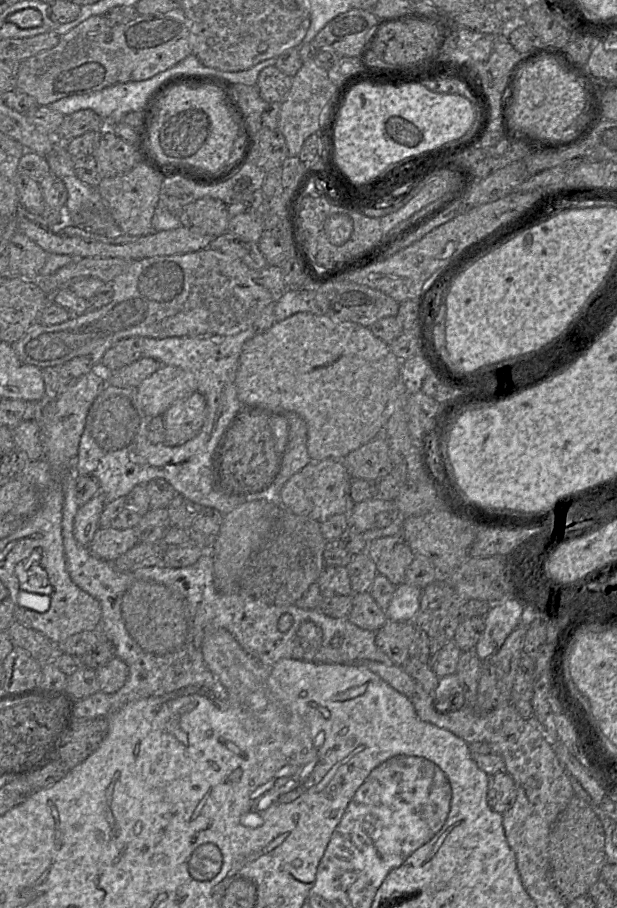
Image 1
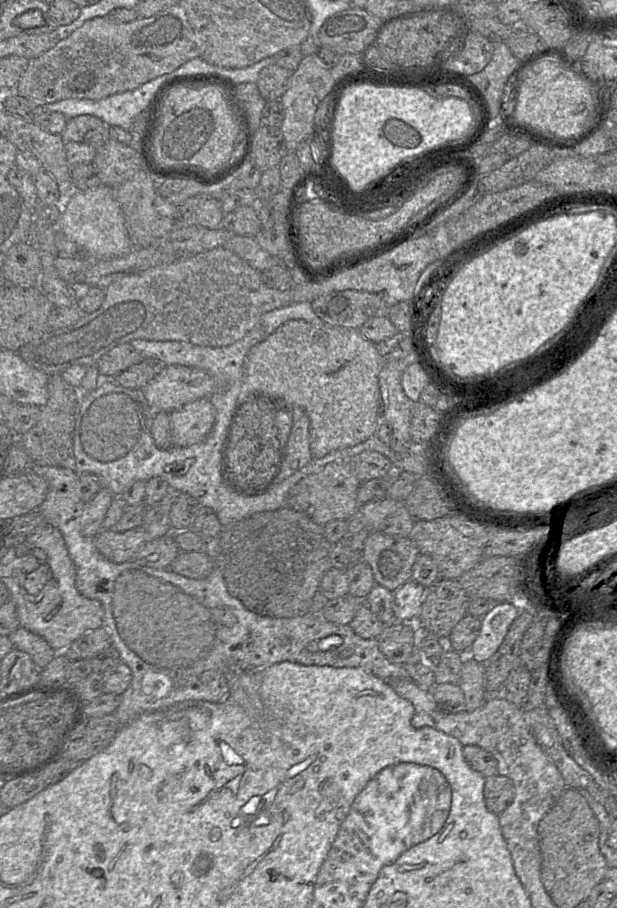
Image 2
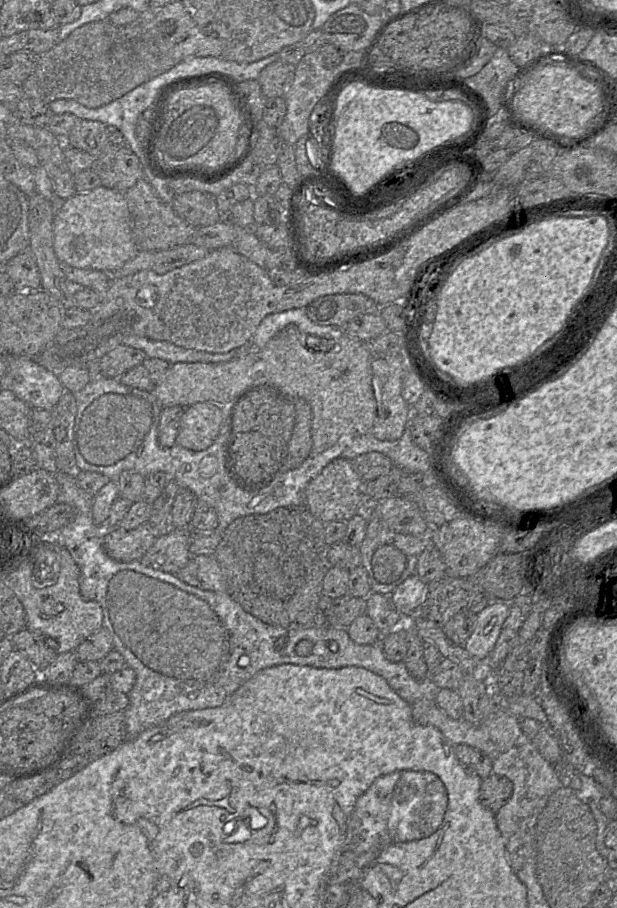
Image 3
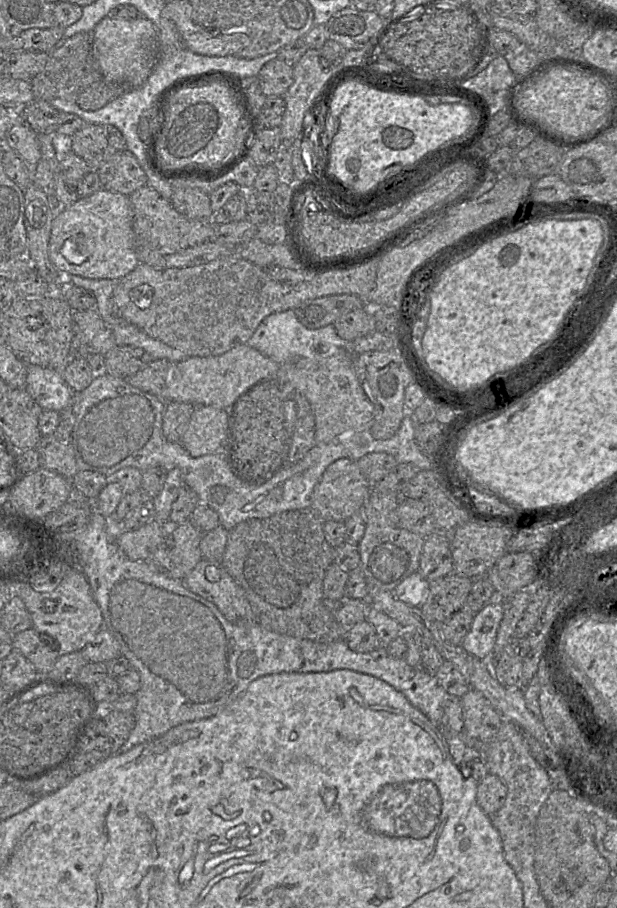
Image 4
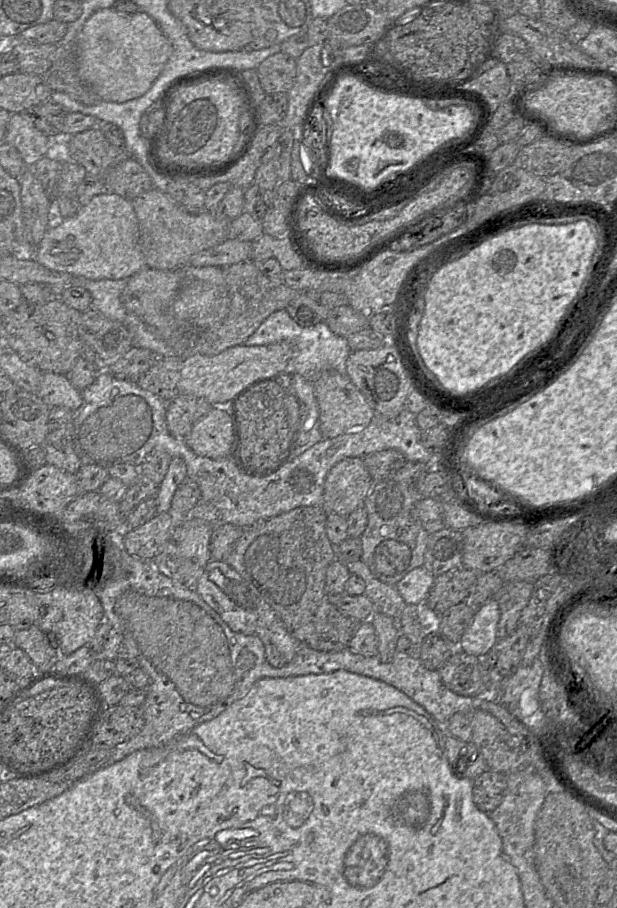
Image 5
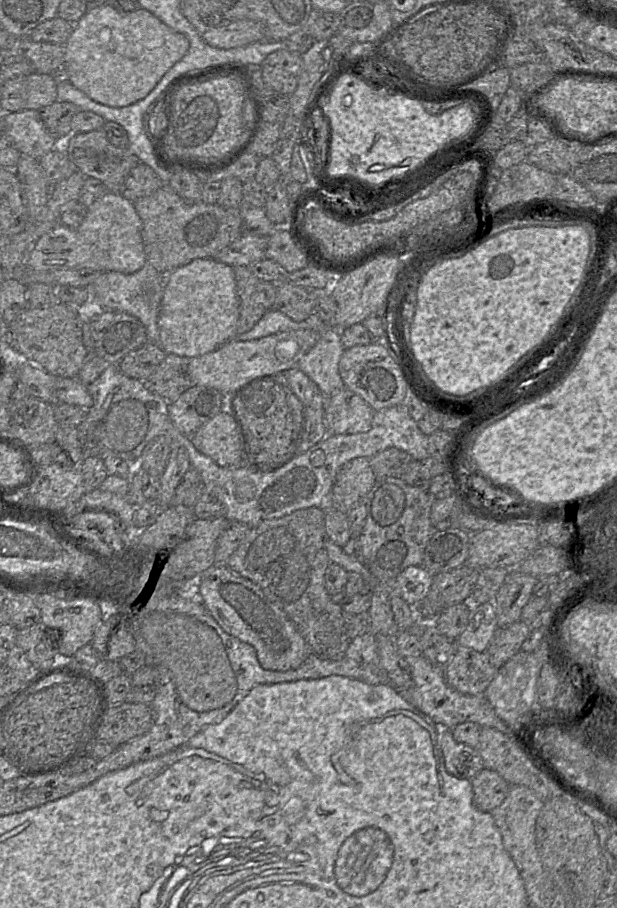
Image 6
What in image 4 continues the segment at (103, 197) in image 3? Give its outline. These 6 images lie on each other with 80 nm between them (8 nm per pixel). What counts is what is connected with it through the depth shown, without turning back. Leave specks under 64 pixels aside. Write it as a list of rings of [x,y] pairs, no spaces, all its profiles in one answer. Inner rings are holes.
[[[102,188],[90,196],[79,198],[54,218],[49,241],[49,258],[63,276],[119,280],[139,264],[134,249],[133,222],[134,215],[129,196]]]

